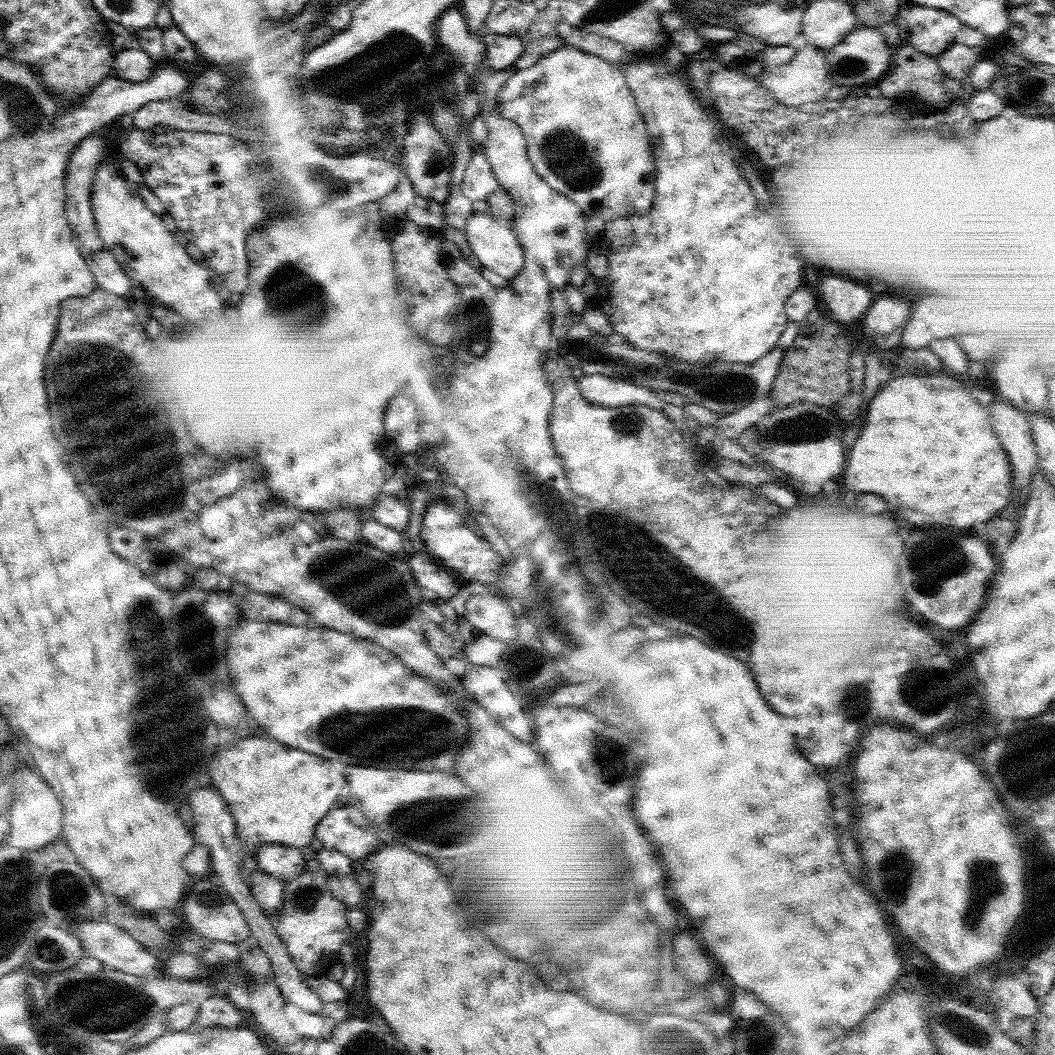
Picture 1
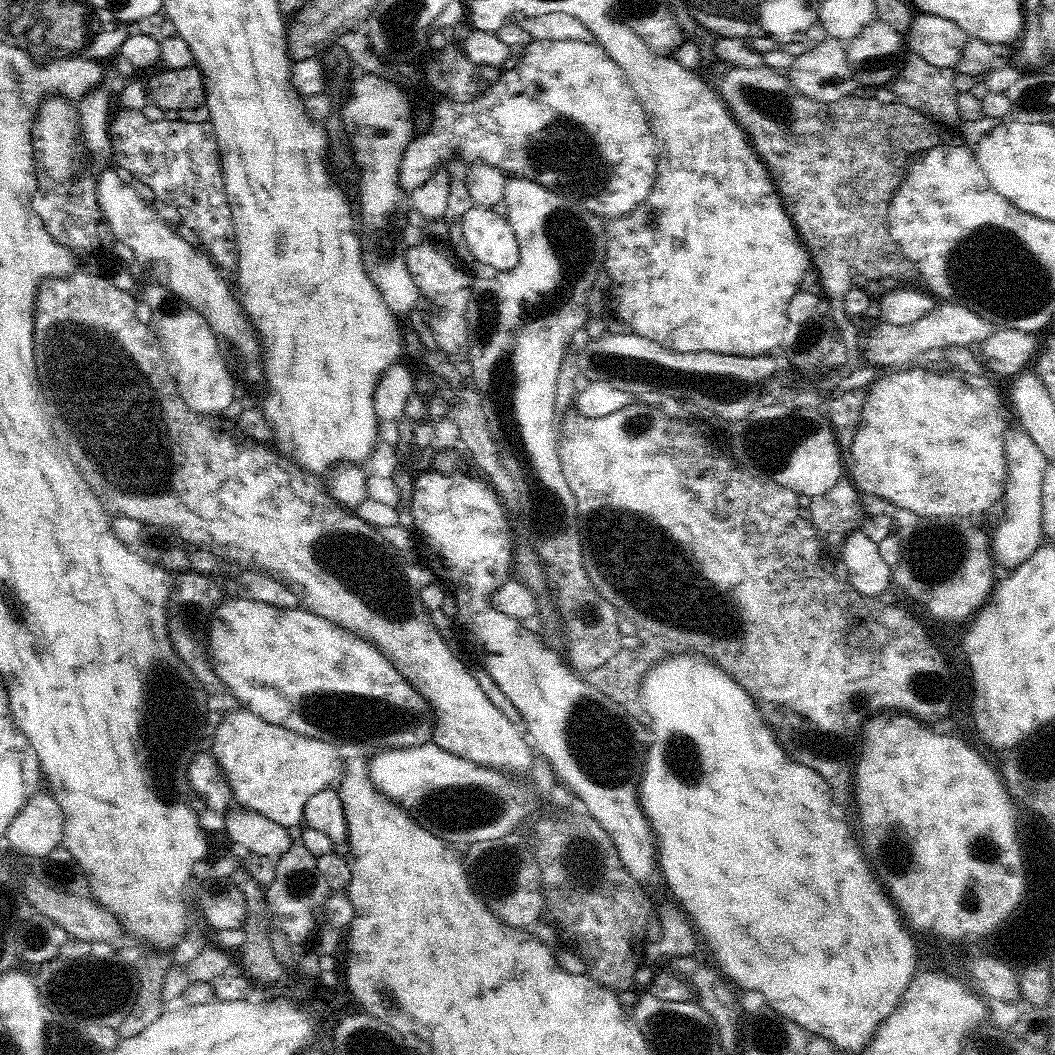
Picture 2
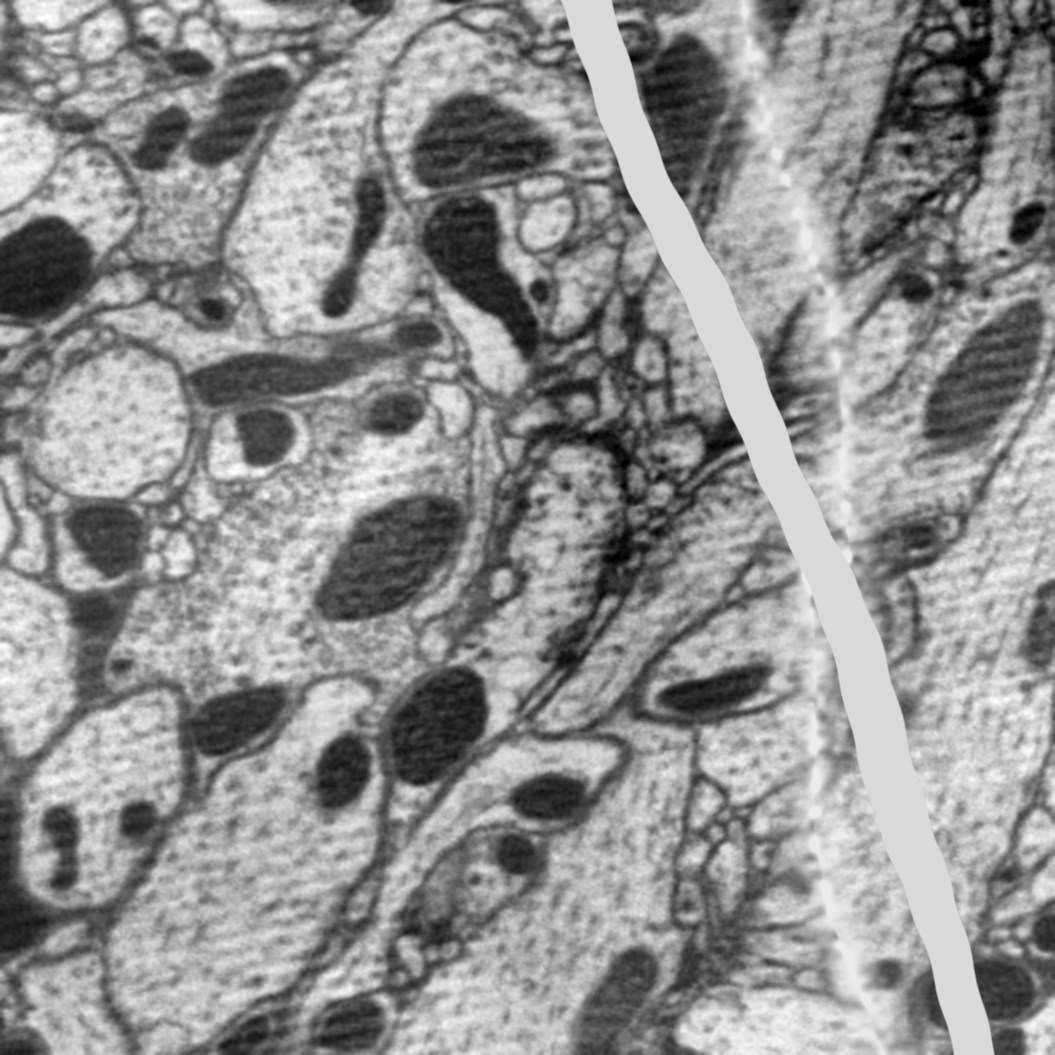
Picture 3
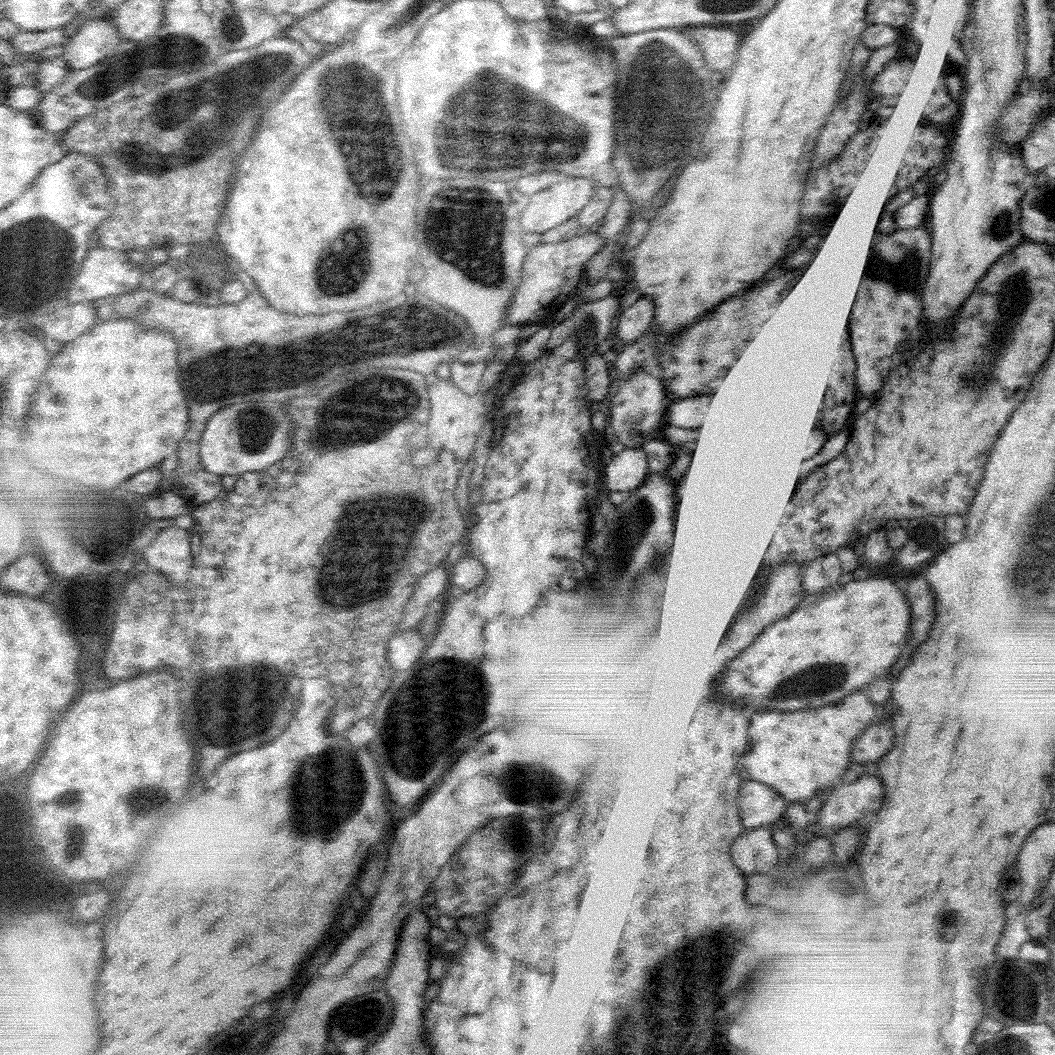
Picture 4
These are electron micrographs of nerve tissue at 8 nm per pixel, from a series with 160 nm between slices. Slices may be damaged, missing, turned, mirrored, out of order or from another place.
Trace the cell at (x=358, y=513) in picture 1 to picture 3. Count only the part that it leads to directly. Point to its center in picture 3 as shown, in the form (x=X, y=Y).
(x=677, y=452)

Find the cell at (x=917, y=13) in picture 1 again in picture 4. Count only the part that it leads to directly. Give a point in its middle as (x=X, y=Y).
(x=94, y=41)

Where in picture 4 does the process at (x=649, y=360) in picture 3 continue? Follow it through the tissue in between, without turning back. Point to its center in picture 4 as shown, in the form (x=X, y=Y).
(x=634, y=324)

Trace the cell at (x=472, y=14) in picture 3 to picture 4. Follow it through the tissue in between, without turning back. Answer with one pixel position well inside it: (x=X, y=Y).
(x=525, y=5)

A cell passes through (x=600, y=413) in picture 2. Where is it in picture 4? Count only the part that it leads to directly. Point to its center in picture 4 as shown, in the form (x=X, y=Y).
(x=454, y=421)

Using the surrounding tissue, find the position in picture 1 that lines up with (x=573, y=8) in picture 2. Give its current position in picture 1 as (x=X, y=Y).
(x=569, y=0)

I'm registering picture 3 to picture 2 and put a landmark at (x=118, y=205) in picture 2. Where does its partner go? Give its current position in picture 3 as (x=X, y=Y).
(x=970, y=205)

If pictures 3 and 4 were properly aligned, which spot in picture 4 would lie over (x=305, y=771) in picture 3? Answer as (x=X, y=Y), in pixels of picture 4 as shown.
(x=304, y=770)

